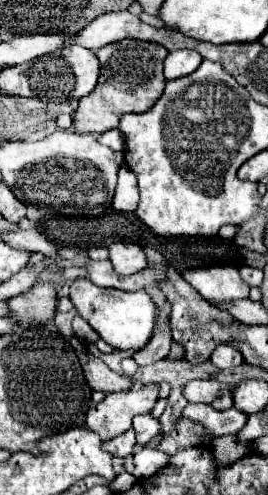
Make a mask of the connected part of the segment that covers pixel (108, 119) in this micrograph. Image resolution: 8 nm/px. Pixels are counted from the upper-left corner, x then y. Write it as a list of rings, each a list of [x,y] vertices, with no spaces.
[[[124,39],[110,43],[96,51],[100,59],[100,81],[96,89],[80,99],[80,105],[74,113],[74,131],[78,133],[106,133],[120,125],[120,117],[126,113],[144,113],[152,109],[154,101],[162,97],[166,87],[166,77],[162,73],[162,63],[168,51],[150,41],[132,41]]]

